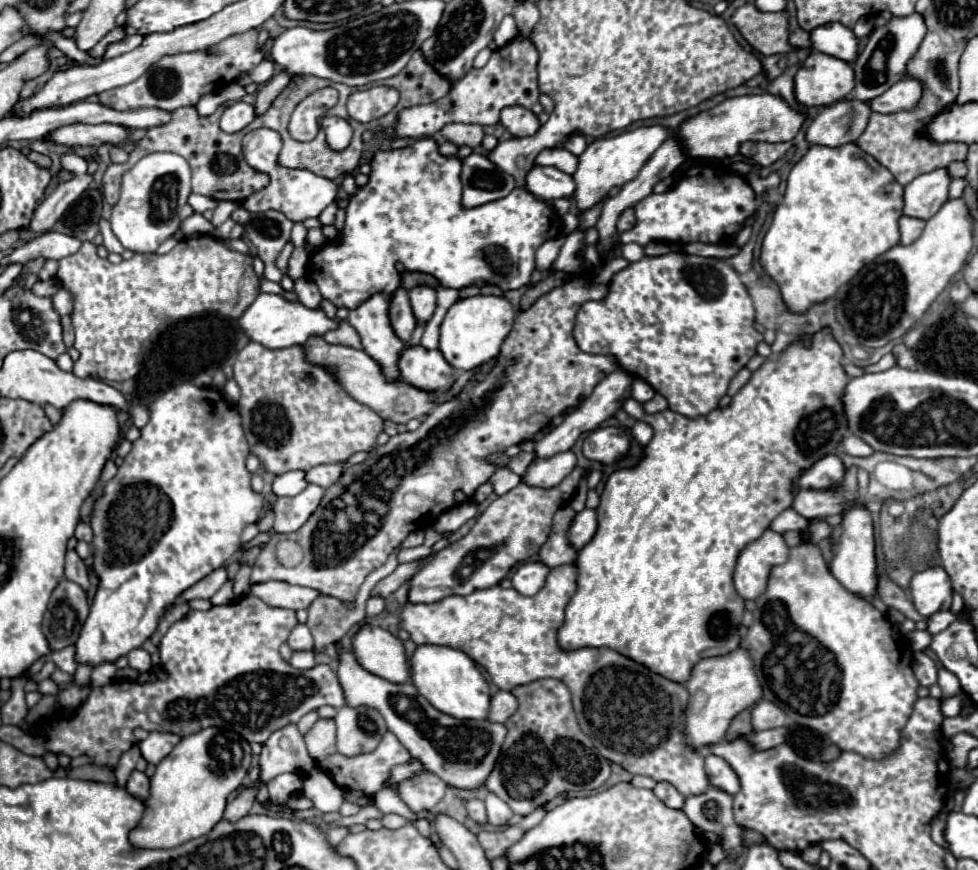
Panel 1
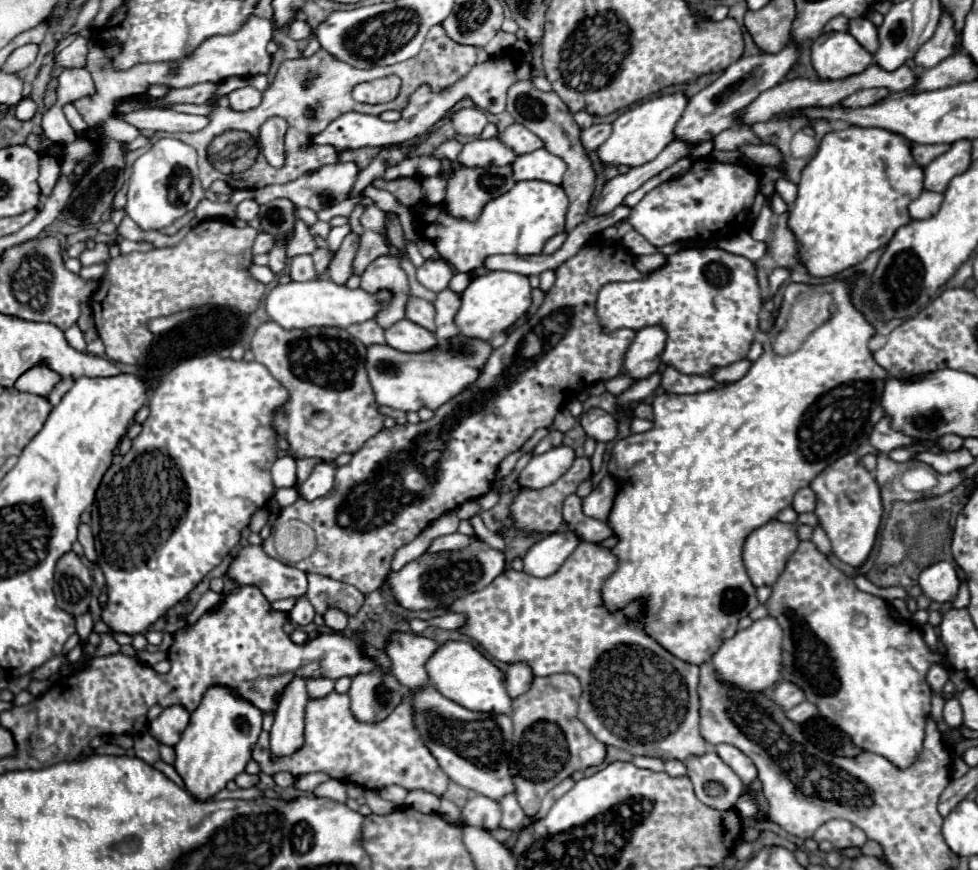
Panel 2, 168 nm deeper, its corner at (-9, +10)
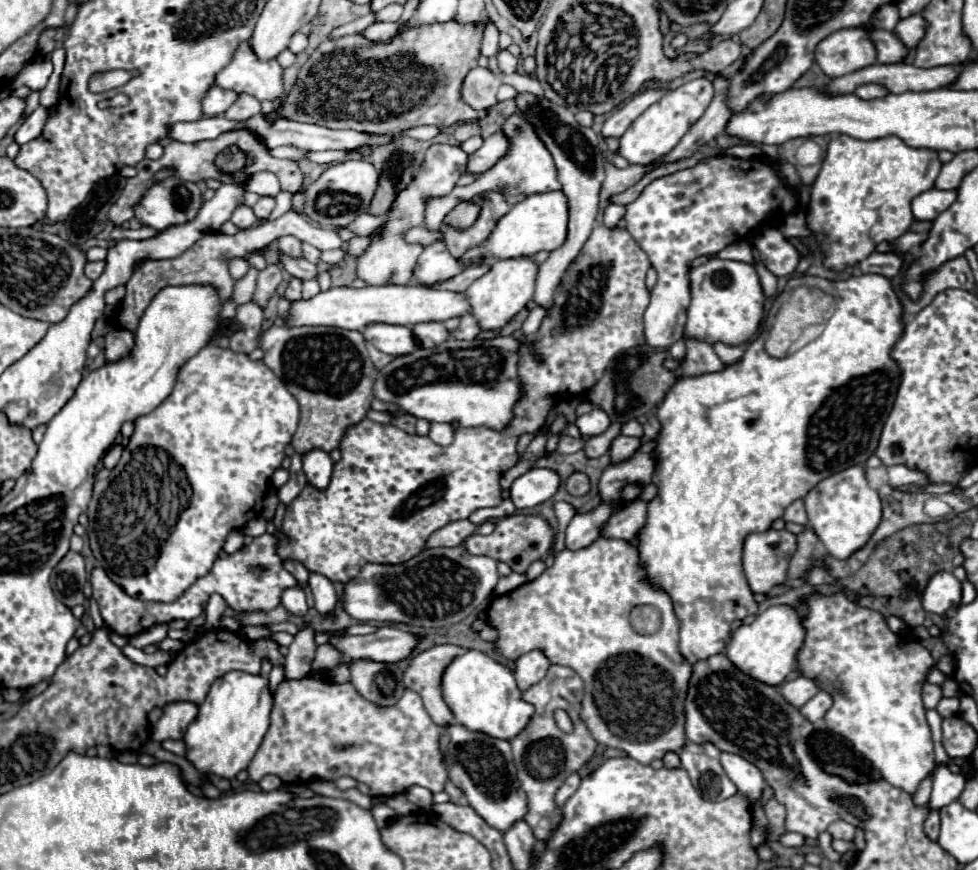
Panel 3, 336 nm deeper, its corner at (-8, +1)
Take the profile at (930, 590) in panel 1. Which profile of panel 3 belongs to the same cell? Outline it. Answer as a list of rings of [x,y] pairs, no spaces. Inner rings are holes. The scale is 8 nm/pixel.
[[[937,572],[925,592],[923,592],[923,608],[931,614],[945,616],[951,608],[961,602],[961,584],[951,572]]]

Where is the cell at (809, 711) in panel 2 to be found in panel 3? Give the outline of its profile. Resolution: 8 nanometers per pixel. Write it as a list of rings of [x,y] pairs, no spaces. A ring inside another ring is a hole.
[[[817,692],[803,708],[801,708],[801,714],[809,720],[809,722],[817,722],[821,720],[827,710],[831,708],[831,696],[827,692]]]

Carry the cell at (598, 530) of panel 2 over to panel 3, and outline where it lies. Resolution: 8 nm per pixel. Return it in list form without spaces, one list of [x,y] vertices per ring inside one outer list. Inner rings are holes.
[[[635,500],[627,504],[623,510],[611,514],[611,518],[601,528],[601,536],[615,540],[633,540],[637,536],[637,530],[645,524],[645,518],[647,518],[647,502]]]

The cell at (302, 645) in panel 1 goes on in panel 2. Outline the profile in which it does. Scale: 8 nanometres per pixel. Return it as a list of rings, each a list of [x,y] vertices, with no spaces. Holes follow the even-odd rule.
[[[298,597],[296,605],[290,609],[288,615],[290,615],[290,619],[292,619],[294,623],[298,623],[298,625],[308,625],[308,623],[312,623],[312,619],[314,619],[314,607],[308,603],[306,597]]]

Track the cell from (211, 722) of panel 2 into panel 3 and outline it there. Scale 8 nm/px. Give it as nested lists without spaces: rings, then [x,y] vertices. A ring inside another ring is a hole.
[[[227,672],[211,684],[205,702],[199,706],[199,714],[187,726],[183,736],[187,748],[185,758],[197,768],[203,782],[209,780],[211,772],[221,778],[235,778],[249,766],[269,728],[271,708],[273,696],[269,692],[267,678],[261,674]]]

